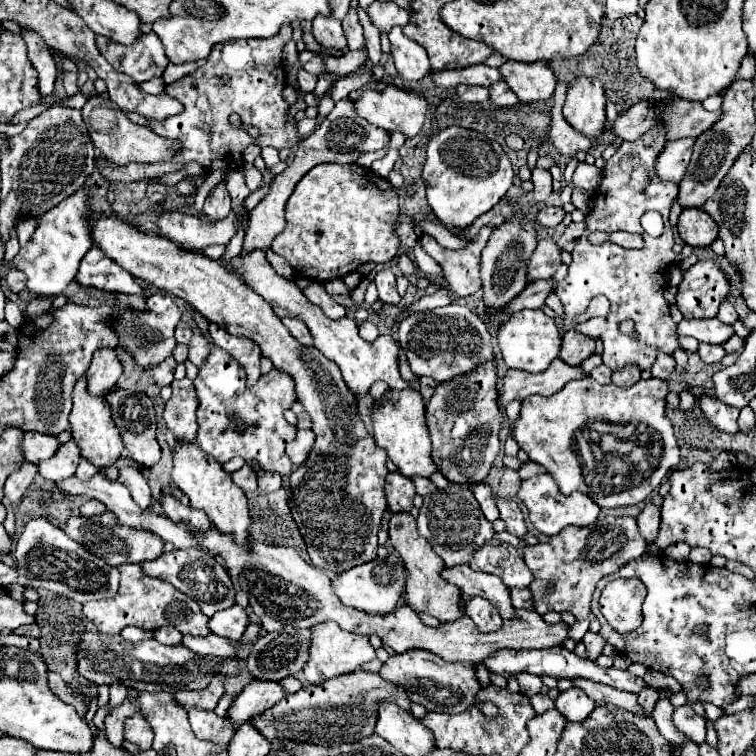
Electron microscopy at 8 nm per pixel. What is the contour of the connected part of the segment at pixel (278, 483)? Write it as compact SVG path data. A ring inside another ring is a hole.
M266 471L258 477L258 489L262 491L278 491L282 487L282 477L278 473Z

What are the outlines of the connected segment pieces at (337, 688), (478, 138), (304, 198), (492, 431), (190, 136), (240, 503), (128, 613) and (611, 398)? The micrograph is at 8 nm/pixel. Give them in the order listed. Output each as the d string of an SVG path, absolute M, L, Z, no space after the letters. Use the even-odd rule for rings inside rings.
M354 671L292 693L284 697L280 703L276 703L274 707L270 707L268 711L250 719L250 723L268 741L292 739L292 741L314 743L314 745L354 743L374 733L374 719L376 719L374 703L382 699L398 703L400 709L406 711L410 709L410 699L402 693L400 687L394 687L394 683L386 683L378 673Z
M448 127L430 139L422 179L426 185L426 201L440 223L448 229L466 229L504 197L512 185L514 171L500 143L472 129Z
M322 163L308 171L286 201L284 231L272 241L272 251L282 255L298 277L312 281L332 281L356 271L362 263L388 263L398 255L398 237L394 233L398 215L398 191L372 169L360 165Z
M486 361L478 365L474 371L458 375L454 379L448 379L440 383L430 397L426 405L426 425L428 425L428 435L432 441L432 461L438 465L440 473L450 481L450 483L460 483L460 485L470 485L470 483L482 483L500 451L500 441L498 441L498 431L502 425L502 413L498 409L498 389L496 389L496 361Z
M282 25L278 35L270 39L242 39L242 41L230 41L230 43L218 43L214 51L210 53L204 67L200 67L196 73L172 83L166 87L166 93L176 97L184 105L184 113L164 119L164 121L150 121L152 131L156 131L162 137L178 139L182 141L182 151L166 163L158 163L154 167L138 167L138 163L130 163L130 167L116 167L112 163L98 161L98 169L110 183L132 183L140 179L154 179L162 177L166 173L172 173L176 169L182 169L186 163L196 161L204 169L214 171L234 171L242 165L242 149L256 143L260 147L276 147L276 149L292 149L298 141L298 129L296 119L288 117L290 105L282 99L282 89L286 85L286 73L282 65L282 47L292 39L292 27ZM228 75L230 81L222 89L218 77ZM238 113L242 119L240 129L232 129L228 115ZM248 127L258 129L258 137L248 135Z
M176 441L172 459L174 459L172 481L190 499L190 505L194 509L202 509L220 531L234 533L236 543L246 543L250 537L248 505L246 505L244 491L238 485L234 485L230 473L226 473L214 457L208 457L196 443L190 441Z
M124 563L118 569L122 573L118 595L114 599L90 601L84 605L84 615L98 627L98 631L116 635L128 625L142 627L148 631L156 631L158 627L172 625L182 635L204 637L210 633L208 617L202 615L202 611L194 599L190 599L188 595L182 595L178 589L174 589L170 583L166 583L162 579L154 579L154 577L144 575L142 567L138 563Z
M584 377L580 381L570 381L562 391L554 393L552 397L532 395L522 401L522 409L518 419L510 425L510 433L518 447L528 453L528 457L542 465L560 485L560 491L564 495L570 495L572 491L586 493L592 501L596 501L600 507L614 509L624 505L636 505L648 499L652 493L658 491L662 479L678 467L680 461L680 449L678 441L672 431L672 423L666 417L666 395L668 385L662 379L642 379L636 385L628 389L620 389L610 385L600 385L592 377ZM606 419L612 423L642 423L650 429L654 429L662 439L662 449L650 449L650 465L638 473L638 477L614 477L604 475L604 459L600 447L592 445L592 459L584 463L582 455L578 451L572 451L574 447L574 433L580 427L586 427L590 421Z

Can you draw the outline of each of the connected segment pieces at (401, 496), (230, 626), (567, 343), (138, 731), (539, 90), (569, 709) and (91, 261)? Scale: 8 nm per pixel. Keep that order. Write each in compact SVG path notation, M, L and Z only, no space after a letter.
M394 471L394 473L386 475L384 493L386 493L386 499L388 499L388 509L392 513L410 511L414 507L412 505L412 499L416 495L414 483L412 483L412 479L404 477L400 471Z
M234 605L230 609L218 611L210 619L210 629L212 629L212 633L216 633L220 637L226 637L226 639L236 643L244 635L248 623L250 623L250 619L248 619L246 609L240 607L240 605Z
M568 331L562 337L562 351L560 359L568 365L582 365L584 359L588 359L594 353L594 341L586 339L586 335Z
M142 715L126 719L126 741L138 745L142 751L150 749L150 725Z
M506 61L502 67L502 77L510 89L518 95L522 103L548 101L556 89L556 77L548 63L514 63Z
M576 687L562 691L554 705L568 721L584 721L594 709L594 701L588 695L582 695L582 691L578 691Z
M92 247L88 255L82 259L80 269L76 273L76 283L82 287L94 287L104 291L122 291L132 295L144 295L144 289L136 283L136 279L118 267L100 247Z

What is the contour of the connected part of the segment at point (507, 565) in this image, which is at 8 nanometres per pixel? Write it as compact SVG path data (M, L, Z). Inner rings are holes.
M494 539L488 541L484 547L480 547L474 553L470 567L474 571L482 571L482 573L500 577L506 587L522 587L524 589L534 579L534 575L530 575L530 569L526 567L526 563L520 557L520 553L516 551L516 547L494 541Z

